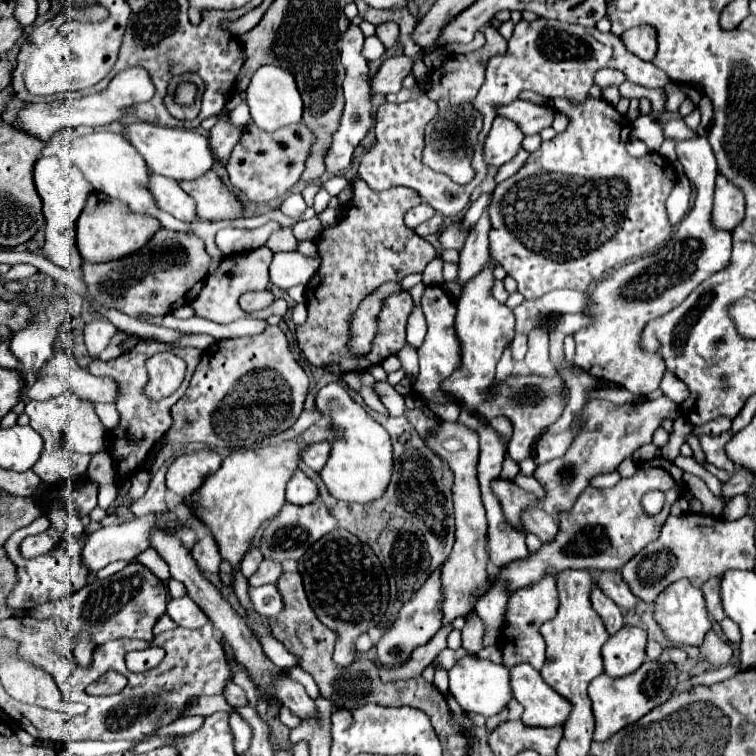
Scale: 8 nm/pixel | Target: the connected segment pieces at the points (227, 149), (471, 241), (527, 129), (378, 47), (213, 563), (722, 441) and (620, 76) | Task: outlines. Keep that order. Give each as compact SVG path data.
M224 115L218 119L218 123L212 127L210 131L210 147L214 151L214 155L226 163L228 159L228 153L232 153L232 147L236 145L236 141L240 139L242 135L242 129L240 127L234 127L230 123L230 117Z
M486 209L478 219L478 223L470 229L466 243L460 249L460 273L458 273L460 285L464 285L468 277L474 277L476 273L480 273L480 269L484 267L484 261L490 257L490 241L488 241L490 227L492 227L490 213Z
M516 99L510 105L498 109L498 115L512 117L512 121L516 121L526 135L534 135L540 133L544 127L550 127L556 113L558 111L550 105L536 105L526 99Z
M372 35L372 37L366 37L366 41L364 41L364 49L362 49L362 55L368 59L368 61L376 61L376 59L380 59L382 55L384 55L384 45L380 43L380 39L376 37L376 35Z
M206 535L204 539L200 539L194 545L192 553L194 553L194 559L196 559L196 563L200 565L202 571L206 571L206 573L218 573L222 557L220 557L220 551L218 551L216 539L212 535Z
M730 431L720 433L718 437L700 435L700 445L702 445L704 453L706 453L708 463L712 463L712 465L716 465L716 467L720 467L720 469L726 469L728 473L734 473L734 465L732 465L732 461L728 461L728 457L726 457L726 453L724 453L724 447L726 447L726 443L730 441L730 437L732 437Z
M598 69L594 81L604 89L608 85L620 85L622 81L626 81L626 75L618 69Z

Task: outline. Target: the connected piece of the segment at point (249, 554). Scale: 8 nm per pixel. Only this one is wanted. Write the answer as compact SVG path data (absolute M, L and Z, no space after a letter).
M250 545L248 547L248 551L244 553L244 557L242 557L242 563L240 563L240 569L242 569L242 573L244 573L244 577L250 577L256 569L258 569L258 565L262 563L262 553L260 553L260 547L258 545Z

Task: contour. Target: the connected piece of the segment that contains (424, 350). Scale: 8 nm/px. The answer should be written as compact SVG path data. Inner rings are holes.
M426 287L424 297L422 297L422 307L424 307L424 315L426 315L426 325L428 325L428 333L424 337L424 343L418 347L418 357L420 357L420 371L418 371L418 379L414 383L414 393L416 397L434 401L434 403L456 403L460 405L454 397L446 395L440 385L446 377L452 375L452 371L456 371L462 361L460 361L460 341L456 337L454 331L454 317L456 317L456 303L452 301L452 297L442 289L442 287Z

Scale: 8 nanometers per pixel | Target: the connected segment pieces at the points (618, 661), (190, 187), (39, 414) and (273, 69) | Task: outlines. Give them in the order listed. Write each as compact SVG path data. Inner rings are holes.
M624 625L602 647L604 671L610 677L624 677L634 673L646 657L646 633L638 627Z
M206 173L204 177L198 177L196 181L180 181L182 189L196 201L198 217L204 221L236 221L244 215L244 207L238 201L238 197L222 183L218 173Z
M60 395L60 397L48 399L48 401L28 401L26 411L24 411L30 417L30 427L34 431L38 431L44 439L44 453L42 453L40 461L32 467L32 471L44 483L76 483L87 472L88 463L90 463L90 455L72 453L64 445L64 427L68 423L68 415L70 415L70 407L72 407L70 403L72 403L72 395Z
M276 65L260 67L252 75L252 81L250 81L248 89L246 89L246 101L250 105L252 121L264 131L276 131L280 127L302 121L302 97L298 93L296 81L294 81L292 73L288 73L288 71L284 71L284 69L276 67Z

